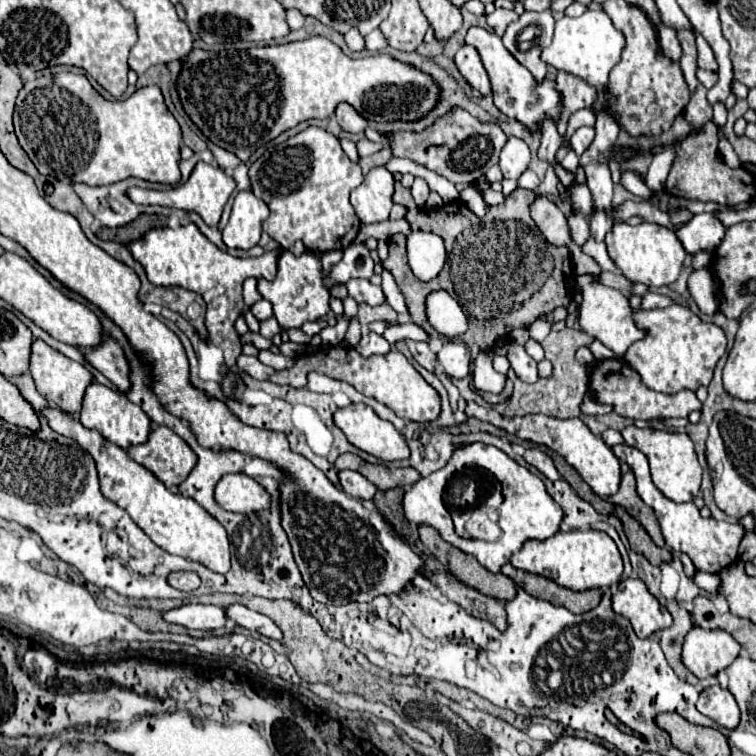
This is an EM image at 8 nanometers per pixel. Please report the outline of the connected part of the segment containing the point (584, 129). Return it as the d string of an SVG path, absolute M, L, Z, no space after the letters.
M581 126L581 128L577 128L577 130L573 132L573 136L569 138L569 144L571 144L571 148L581 156L583 150L591 144L593 138L595 138L595 128L593 128L593 126Z

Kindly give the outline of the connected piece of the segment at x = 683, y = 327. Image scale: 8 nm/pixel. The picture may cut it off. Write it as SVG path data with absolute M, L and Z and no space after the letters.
M679 304L657 310L637 310L633 320L637 328L645 332L645 338L627 348L625 362L639 372L647 388L661 394L677 394L679 390L695 392L699 386L709 386L715 364L727 348L725 334L719 326L703 322L697 314Z

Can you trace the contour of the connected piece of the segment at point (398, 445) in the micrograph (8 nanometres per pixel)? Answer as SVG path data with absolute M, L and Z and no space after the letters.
M349 404L345 408L339 408L333 414L333 422L343 430L343 434L355 448L373 454L375 458L389 462L409 456L409 448L403 436L393 428L393 424L381 420L365 404Z

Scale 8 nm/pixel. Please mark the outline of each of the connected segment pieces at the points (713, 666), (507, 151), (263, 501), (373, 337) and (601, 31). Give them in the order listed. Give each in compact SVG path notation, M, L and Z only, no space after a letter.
M693 626L683 642L683 664L697 676L697 678L709 678L717 672L725 670L741 652L741 644L725 630L703 630L699 626Z
M511 136L507 138L501 156L499 156L499 168L505 178L517 180L529 166L529 148L523 140Z
M225 474L215 486L215 502L229 512L259 512L269 508L269 494L247 474Z
M369 334L369 336L363 336L359 340L359 344L355 346L355 350L361 354L361 356L373 356L373 354L387 354L391 350L391 344L379 336L379 334Z
M587 10L579 18L563 16L555 24L555 34L551 46L547 46L541 54L545 64L555 66L557 70L565 70L573 76L579 76L589 86L605 88L611 68L621 60L623 50L623 34L611 24L611 18L603 10Z

